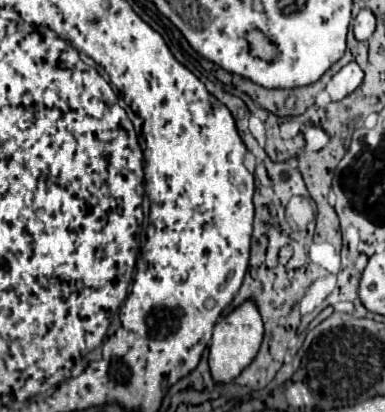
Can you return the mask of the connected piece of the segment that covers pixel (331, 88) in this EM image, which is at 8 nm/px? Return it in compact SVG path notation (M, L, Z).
M349 62L329 80L325 90L329 92L331 100L343 100L347 94L351 94L355 88L359 88L361 82L363 82L363 70L355 62Z

